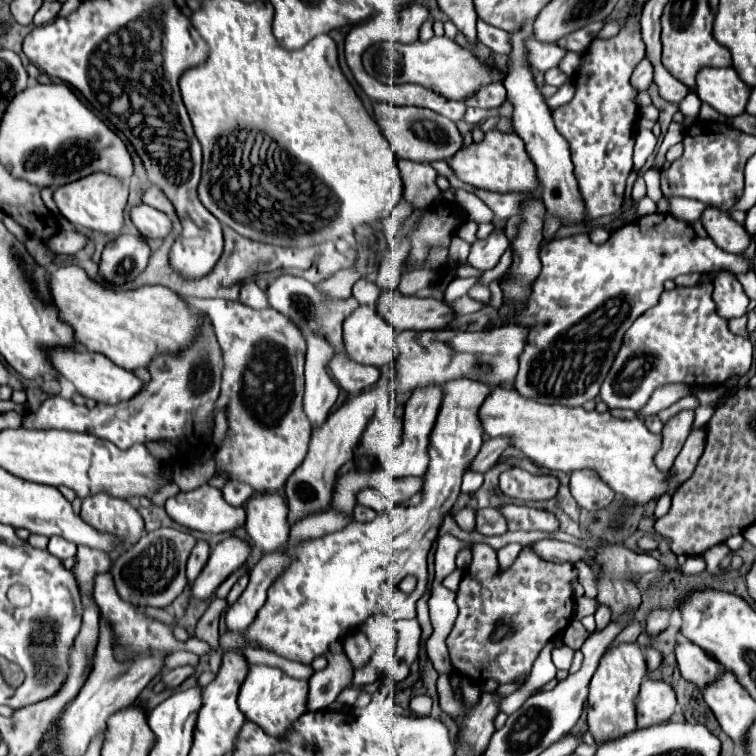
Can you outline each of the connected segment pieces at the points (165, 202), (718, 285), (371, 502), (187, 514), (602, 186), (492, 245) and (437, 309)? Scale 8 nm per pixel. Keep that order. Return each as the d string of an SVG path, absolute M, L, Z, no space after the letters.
M152 186L152 188L144 194L142 202L146 202L148 206L152 206L152 208L156 208L156 210L164 212L164 214L168 214L170 218L174 218L174 216L176 216L176 210L174 210L172 202L166 198L166 194L164 194L158 186Z
M720 270L712 284L714 284L712 298L716 302L716 310L722 318L728 320L728 318L738 318L738 316L746 314L746 306L750 300L744 294L744 288L734 272Z
M364 488L364 490L360 490L358 496L356 496L356 500L358 500L358 504L374 508L376 512L384 512L390 506L388 500L376 488Z
M200 486L190 492L178 492L176 496L166 500L166 512L168 516L178 522L180 526L196 532L206 532L206 534L220 534L220 532L230 532L238 526L244 524L246 512L242 508L234 508L224 502L222 494L218 494L218 488L214 486Z
M630 14L624 28L608 38L594 40L582 56L582 66L576 74L576 96L554 110L556 130L568 140L574 176L584 198L590 218L612 216L622 208L626 178L632 170L632 150L636 138L634 92L630 88L630 74L644 58L644 42L640 40L640 24L636 14Z
M492 232L486 240L472 244L472 250L470 250L470 256L468 256L468 264L478 268L480 272L492 270L498 264L498 260L504 254L504 250L508 248L508 244L510 242L504 236L504 232L500 232L500 234Z
M382 292L378 308L380 314L396 328L396 332L442 330L456 318L452 306L448 306L444 300L402 296L398 292Z

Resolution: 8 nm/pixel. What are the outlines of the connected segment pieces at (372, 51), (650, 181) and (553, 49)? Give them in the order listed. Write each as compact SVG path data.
M434 36L428 42L412 42L412 44L402 44L402 42L380 42L370 46L362 54L364 68L370 76L378 78L380 82L386 84L404 84L404 82L416 82L424 88L430 88L432 92L448 98L448 100L466 100L474 92L478 92L482 86L502 82L506 74L496 68L488 66L484 60L476 58L472 50L458 46L454 40L446 36Z
M654 164L652 168L648 168L648 170L642 174L642 178L646 180L648 196L650 196L654 202L658 202L658 200L662 198L662 192L660 192L660 172L662 172L662 168L658 168L658 166Z
M532 40L532 44L528 44L528 48L532 48L532 66L540 72L546 72L546 70L558 66L562 56L566 54L556 44L544 44L540 40Z

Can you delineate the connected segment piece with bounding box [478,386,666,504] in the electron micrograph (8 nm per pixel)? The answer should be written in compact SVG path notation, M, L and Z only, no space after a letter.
M496 386L490 390L490 394L484 400L484 406L478 408L478 418L484 424L484 434L490 438L508 438L510 446L530 460L534 460L538 466L548 468L550 472L576 472L576 470L596 470L598 476L618 494L622 494L626 500L634 504L648 504L652 498L664 494L666 490L666 472L660 472L652 458L656 450L662 444L660 434L652 434L640 418L634 420L622 420L614 418L610 412L588 412L584 408L568 408L560 404L540 404L536 400L520 396L512 386Z

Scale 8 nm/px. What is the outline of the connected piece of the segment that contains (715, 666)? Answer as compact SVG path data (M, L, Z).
M680 638L680 644L676 646L676 660L680 666L682 676L696 684L698 688L706 688L708 684L716 682L722 676L722 664L708 656L700 646L696 646L690 640Z

